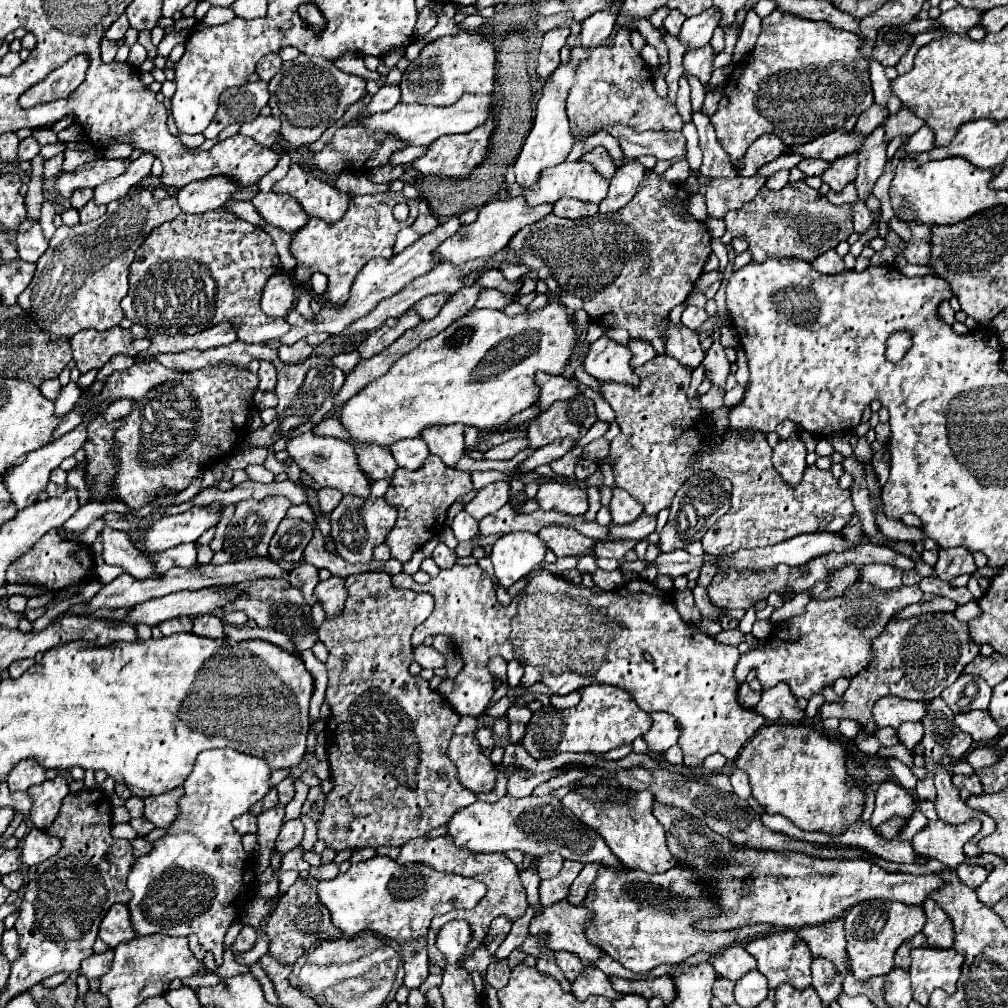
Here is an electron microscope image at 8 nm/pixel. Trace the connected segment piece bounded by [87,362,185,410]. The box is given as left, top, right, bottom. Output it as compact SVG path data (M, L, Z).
M143 362L133 364L131 368L123 372L113 372L107 378L107 384L101 392L101 396L87 402L87 410L95 408L103 400L119 400L119 398L143 398L151 388L165 384L169 380L177 380L177 376L183 376L185 370L179 368L167 368L159 362Z

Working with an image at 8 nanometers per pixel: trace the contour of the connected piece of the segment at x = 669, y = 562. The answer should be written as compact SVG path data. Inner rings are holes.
M675 550L671 554L659 554L659 574L661 576L685 576L691 570L699 570L703 566L703 556L691 556L689 552Z

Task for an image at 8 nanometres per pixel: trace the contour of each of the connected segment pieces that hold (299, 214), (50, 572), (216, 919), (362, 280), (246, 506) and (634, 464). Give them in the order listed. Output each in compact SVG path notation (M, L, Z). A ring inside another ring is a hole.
M257 192L251 204L257 208L267 224L283 228L289 234L305 226L305 222L309 220L297 200L293 200L291 196L277 196L277 192Z
M57 530L47 532L33 548L29 554L17 558L17 562L13 562L6 572L6 583L42 585L47 590L59 592L69 585L79 584L86 579L89 574L88 568L83 564L89 562L91 579L94 576L94 555L92 550L81 544L81 542L73 542L73 540L65 540L57 534Z
M233 748L221 750L205 750L197 756L193 764L193 772L187 776L183 788L185 796L179 800L179 814L169 830L153 844L153 850L141 858L137 858L129 878L127 888L133 894L127 904L131 914L131 924L137 936L145 934L167 934L167 936L189 936L197 934L199 942L205 950L211 950L221 962L223 952L223 936L227 928L235 922L239 906L253 894L255 872L253 866L247 864L247 854L241 848L241 836L231 826L231 822L249 812L249 808L263 800L269 792L269 776L271 768L265 760L235 752Z
M453 216L453 218L449 218L447 222L439 224L433 232L421 236L417 242L413 242L413 244L411 244L409 248L405 248L401 254L395 254L395 256L389 258L389 260L385 260L385 258L373 258L373 260L369 260L369 262L365 264L365 268L357 274L355 282L353 282L353 288L351 288L353 294L351 294L351 298L349 298L347 304L341 306L341 308L321 308L321 312L315 314L313 320L305 320L305 318L293 308L293 310L289 312L289 316L287 316L287 322L291 324L291 330L281 338L281 342L289 346L289 344L293 344L293 342L297 342L297 340L301 340L301 338L305 338L305 336L311 334L311 332L327 332L327 334L339 334L339 332L343 332L345 328L349 328L349 324L353 324L355 320L367 316L381 300L385 300L385 298L397 294L397 292L399 292L401 288L405 288L411 280L415 280L417 276L421 276L421 274L433 270L433 268L437 266L437 262L435 262L433 256L431 256L433 250L435 250L443 240L447 240L449 236L453 236L455 232L459 232L459 228L461 228L459 218Z
M267 496L263 500L243 500L235 504L235 514L229 522L229 530L225 534L225 546L223 550L231 554L233 560L245 560L251 556L265 556L269 540L273 538L279 522L285 518L287 508L291 502L285 496Z
M655 356L653 360L649 360L649 364L637 368L635 374L641 380L639 386L621 382L599 382L599 392L615 410L615 422L621 428L619 436L613 438L609 448L609 458L613 458L615 486L627 490L637 502L641 502L645 516L657 516L659 510L669 508L675 492L689 480L689 476L693 476L693 472L711 470L715 476L731 480L733 492L729 512L723 518L719 518L701 540L707 554L721 556L741 548L773 546L797 534L839 532L847 524L849 516L853 514L851 494L849 490L839 488L831 470L819 470L817 466L809 466L807 478L803 478L797 488L789 488L771 464L771 446L767 444L763 432L753 430L739 430L739 434L723 432L723 428L717 428L709 420L709 414L701 410L699 394L695 394L691 400L687 398L687 388L691 382L689 368L681 366L677 360L671 360L669 356Z

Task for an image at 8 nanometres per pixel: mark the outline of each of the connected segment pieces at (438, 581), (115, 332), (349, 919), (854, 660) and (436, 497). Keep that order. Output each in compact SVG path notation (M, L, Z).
M455 564L453 568L441 570L431 582L427 584L417 584L411 576L405 572L395 574L393 584L399 588L409 588L417 592L429 592L435 598L435 610L433 614L413 630L413 646L423 644L427 636L443 634L453 640L457 652L463 658L463 668L453 680L453 692L447 696L449 704L455 708L455 712L469 714L469 716L479 716L487 708L493 692L495 692L495 676L489 672L489 660L493 656L503 656L507 662L513 660L513 648L509 648L509 636L505 636L505 644L501 644L501 632L503 632L503 604L497 600L491 576L479 566L459 566Z
M121 326L109 328L105 332L83 330L71 338L73 358L81 374L85 374L91 368L101 368L115 354L137 356L149 346L151 338L135 338L131 330L125 330Z
M373 856L317 886L319 900L331 910L333 926L343 934L353 936L371 930L379 936L393 938L401 946L405 984L409 990L419 988L429 974L425 936L433 916L455 908L473 908L485 892L487 888L479 880L439 872L427 864L395 864L389 856Z
M857 582L847 588L843 598L827 602L811 600L803 616L795 616L773 630L767 648L739 658L735 678L743 684L749 670L755 668L763 690L775 686L777 682L787 682L797 698L809 698L811 694L821 692L823 684L833 684L839 676L853 678L861 672L871 660L871 640L901 608L915 604L921 598L923 592L917 584L901 586L895 592L883 594L871 584Z
M429 456L429 460L415 472L399 468L391 478L389 490L385 492L385 500L393 508L397 508L397 514L399 514L395 528L387 536L391 556L397 558L399 562L407 562L413 556L413 552L421 550L425 542L429 542L443 530L447 508L457 498L469 494L471 490L473 490L473 484L471 484L469 472L449 468L437 456Z

